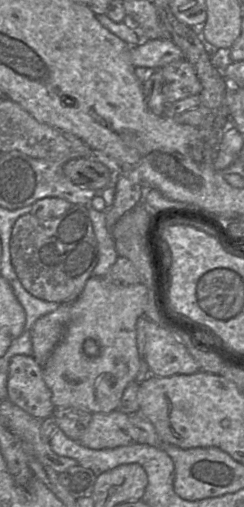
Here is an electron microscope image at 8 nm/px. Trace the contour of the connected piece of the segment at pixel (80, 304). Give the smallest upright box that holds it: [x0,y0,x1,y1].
[43,276,148,413]

